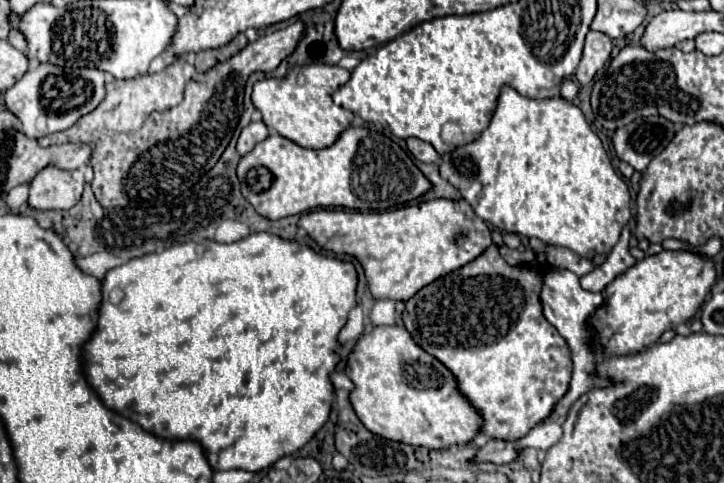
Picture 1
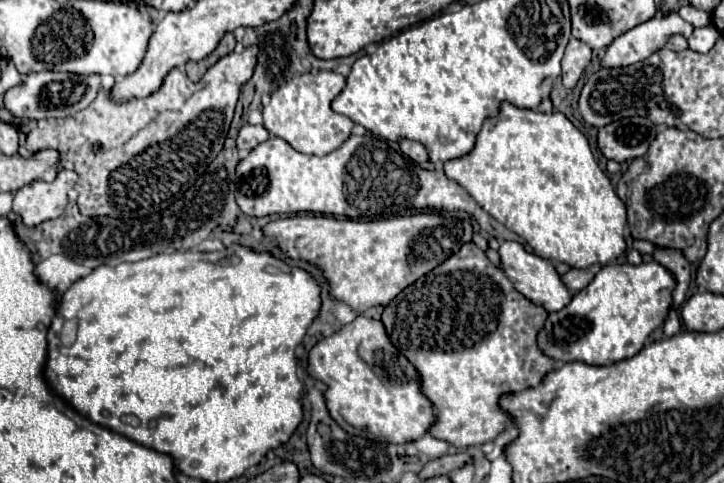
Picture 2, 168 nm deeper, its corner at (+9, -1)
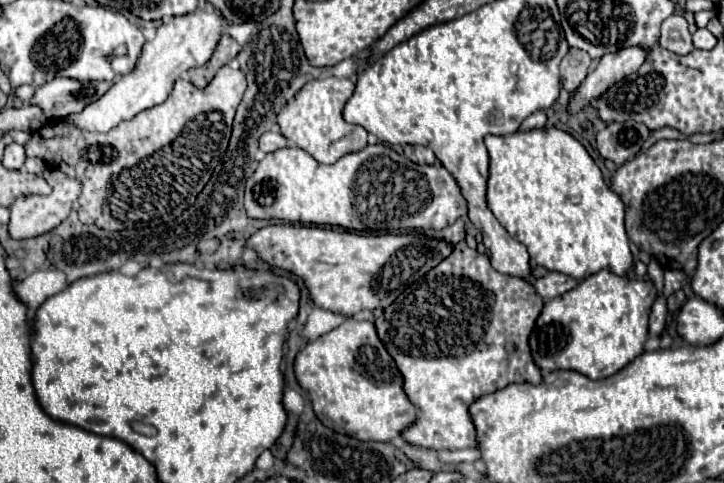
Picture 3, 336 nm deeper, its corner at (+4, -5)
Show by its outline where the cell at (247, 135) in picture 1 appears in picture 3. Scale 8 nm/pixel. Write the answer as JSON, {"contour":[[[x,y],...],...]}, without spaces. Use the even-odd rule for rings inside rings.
{"contour":[[[268,131],[260,137],[260,151],[264,151],[264,153],[272,153],[272,151],[282,149],[286,145],[288,145],[288,141],[284,139],[284,135],[276,133],[276,131]]]}

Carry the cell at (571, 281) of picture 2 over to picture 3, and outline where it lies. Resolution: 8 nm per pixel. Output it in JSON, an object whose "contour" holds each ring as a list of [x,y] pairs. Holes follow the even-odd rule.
{"contour":[[[552,271],[546,277],[540,277],[540,279],[534,281],[534,289],[538,291],[538,295],[544,301],[550,301],[558,295],[564,295],[566,291],[574,289],[576,285],[578,285],[578,279],[574,279],[570,275],[564,275],[564,273],[558,273],[558,271]]]}

